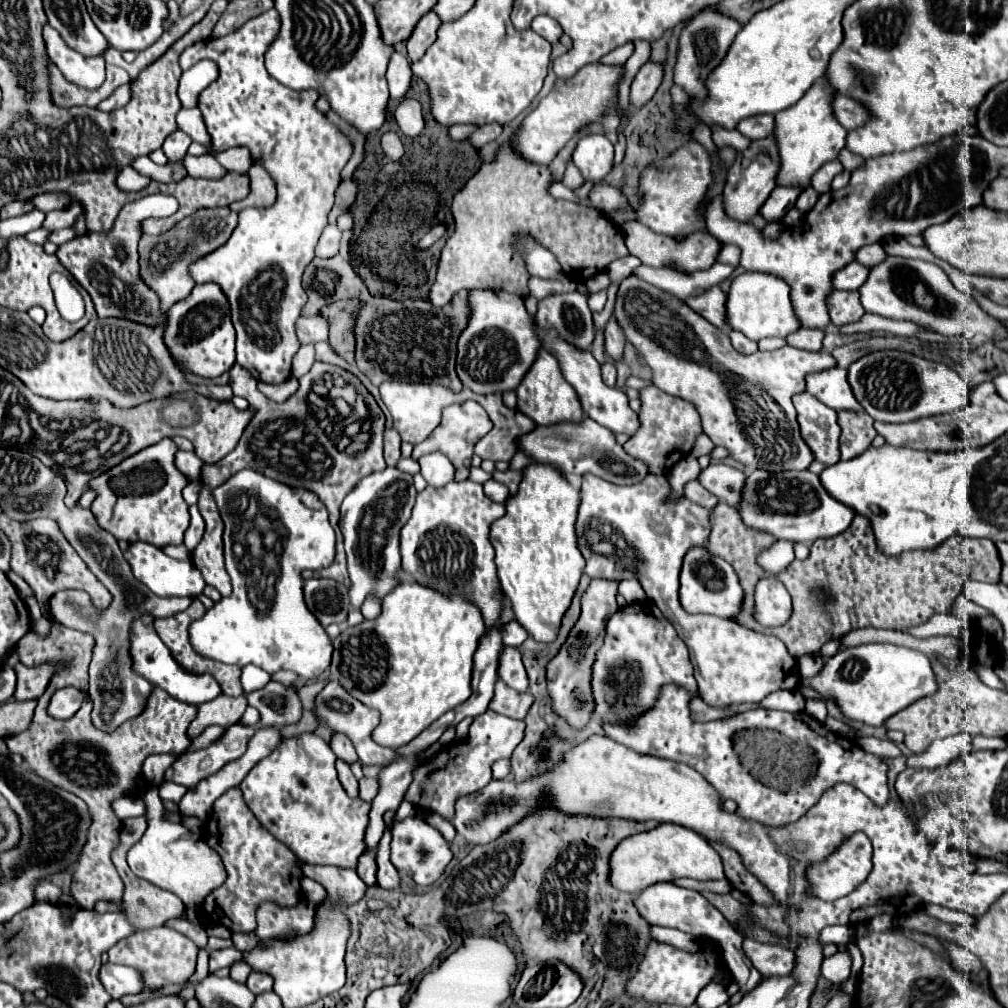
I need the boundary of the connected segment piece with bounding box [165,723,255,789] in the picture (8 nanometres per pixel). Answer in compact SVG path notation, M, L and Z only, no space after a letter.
M233 723L225 737L215 743L211 743L207 749L183 753L165 773L165 779L171 779L179 785L185 785L187 789L195 787L201 779L207 775L217 773L225 763L241 757L247 749L249 739L255 735L255 727Z

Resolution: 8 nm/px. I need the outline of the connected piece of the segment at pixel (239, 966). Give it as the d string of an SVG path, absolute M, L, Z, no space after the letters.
M236 962L230 967L229 976L235 981L245 983L251 971L251 967L245 962Z

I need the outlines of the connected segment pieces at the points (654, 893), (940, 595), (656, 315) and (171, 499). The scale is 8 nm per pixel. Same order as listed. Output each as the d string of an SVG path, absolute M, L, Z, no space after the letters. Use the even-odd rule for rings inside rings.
M655 883L653 887L647 887L637 897L633 897L633 903L637 903L637 911L641 911L641 917L653 925L679 929L693 937L709 937L719 943L719 947L723 951L723 963L729 967L733 979L739 985L739 992L729 1000L730 1005L739 1003L743 996L747 995L749 991L753 991L753 987L757 987L757 983L761 981L761 973L751 965L751 961L745 957L745 953L741 949L743 937L737 935L737 931L733 931L733 927L729 927L729 921L725 921L723 915L701 893L677 887L675 883Z
M855 515L849 531L833 539L817 539L817 543L811 545L809 557L805 561L795 559L777 579L793 597L793 613L785 625L765 629L753 621L751 611L745 611L745 607L741 607L741 613L733 617L733 621L779 637L787 645L789 655L799 659L803 655L817 655L827 641L841 639L853 629L909 629L923 625L935 613L951 613L967 581L1001 581L1001 561L993 541L967 537L949 537L935 549L885 557L875 545L869 519ZM819 591L825 593L827 599L821 599Z
M621 281L617 301L615 301L615 317L625 331L625 337L635 345L635 349L643 355L645 363L653 369L653 383L671 395L691 401L703 423L705 435L725 449L729 449L731 457L743 463L747 469L765 469L765 471L785 471L795 469L803 471L813 461L809 447L803 443L799 435L799 425L795 419L795 407L791 397L795 393L805 391L805 375L813 371L823 371L835 367L835 359L825 353L809 353L797 347L785 345L767 353L741 355L731 343L727 331L713 327L707 319L689 309L681 299L669 295L663 289L643 289L641 281Z
M163 439L97 477L99 495L91 505L91 513L105 531L127 543L147 541L155 547L183 543L183 533L189 527L189 505L181 497L181 489L187 479L173 465L175 451L175 443Z

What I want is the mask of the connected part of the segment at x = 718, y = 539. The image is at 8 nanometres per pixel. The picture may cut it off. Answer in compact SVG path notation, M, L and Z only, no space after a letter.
M719 503L713 509L713 513L711 513L711 529L713 531L711 531L711 537L709 537L709 553L725 559L737 571L741 587L749 589L749 595L745 595L745 599L753 601L753 589L755 589L757 581L769 575L767 571L763 571L755 563L755 557L759 555L761 545L771 545L775 539L771 535L767 535L767 533L759 533L759 531L753 531L753 529L745 527L743 521L741 521L741 517L739 517L739 511L733 509L733 507L729 507L729 505L725 505L725 503Z

